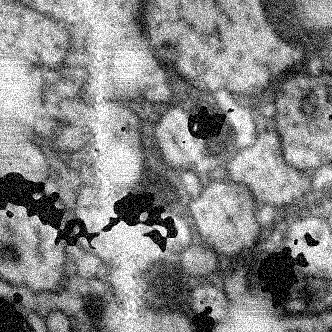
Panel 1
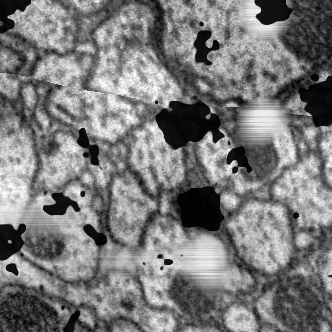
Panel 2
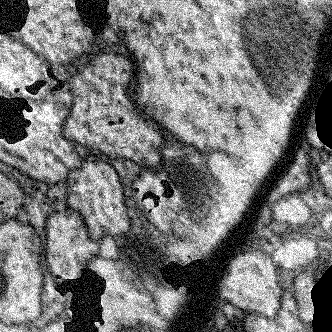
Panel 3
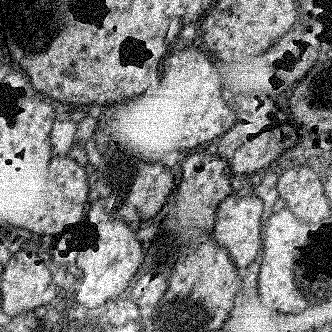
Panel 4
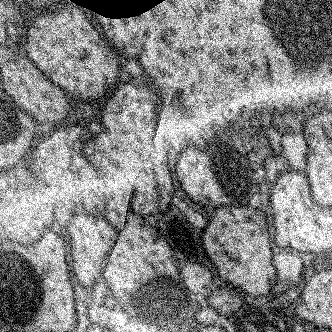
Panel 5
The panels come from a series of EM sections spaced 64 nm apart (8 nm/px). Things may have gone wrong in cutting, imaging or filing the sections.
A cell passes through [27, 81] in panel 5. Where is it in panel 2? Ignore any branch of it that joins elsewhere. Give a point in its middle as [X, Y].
[41, 19]

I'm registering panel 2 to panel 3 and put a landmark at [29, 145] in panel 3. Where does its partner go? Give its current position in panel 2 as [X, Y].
[89, 103]

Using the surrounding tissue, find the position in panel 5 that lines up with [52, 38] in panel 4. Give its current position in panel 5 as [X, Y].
[288, 63]

